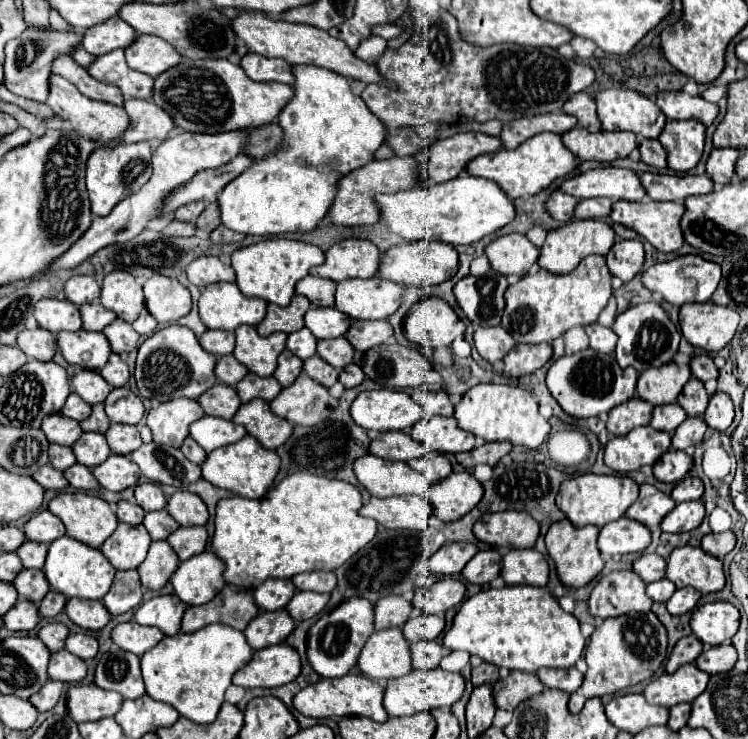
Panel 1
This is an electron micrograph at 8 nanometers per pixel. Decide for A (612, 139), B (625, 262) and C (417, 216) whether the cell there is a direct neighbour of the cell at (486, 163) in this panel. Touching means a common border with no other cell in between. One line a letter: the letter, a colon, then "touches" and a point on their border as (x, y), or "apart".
A: touches (569, 149)
B: apart
C: touches (491, 180)

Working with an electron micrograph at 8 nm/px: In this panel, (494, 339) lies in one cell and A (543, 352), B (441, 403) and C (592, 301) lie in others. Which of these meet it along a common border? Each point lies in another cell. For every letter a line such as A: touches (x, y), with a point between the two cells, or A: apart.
A: touches (507, 353)
B: apart
C: touches (508, 332)

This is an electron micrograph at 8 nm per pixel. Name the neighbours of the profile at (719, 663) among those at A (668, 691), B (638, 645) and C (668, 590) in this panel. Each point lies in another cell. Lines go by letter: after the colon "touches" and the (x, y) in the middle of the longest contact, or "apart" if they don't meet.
A: touches (701, 669)
B: apart
C: apart

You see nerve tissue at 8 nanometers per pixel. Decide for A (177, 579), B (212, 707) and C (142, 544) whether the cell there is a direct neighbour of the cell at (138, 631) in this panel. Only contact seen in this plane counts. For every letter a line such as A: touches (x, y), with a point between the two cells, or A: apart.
A: apart
B: touches (153, 646)
C: apart

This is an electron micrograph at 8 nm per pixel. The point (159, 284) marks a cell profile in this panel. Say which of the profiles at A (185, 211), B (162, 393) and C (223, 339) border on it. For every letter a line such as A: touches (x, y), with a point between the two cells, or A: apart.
A: apart
B: touches (168, 325)
C: apart

